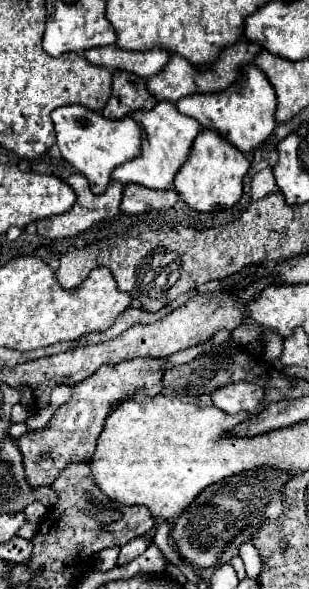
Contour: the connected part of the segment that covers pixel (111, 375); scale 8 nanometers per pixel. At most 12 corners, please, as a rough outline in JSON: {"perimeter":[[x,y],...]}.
{"perimeter":[[165,359],[103,365],[19,439],[29,485],[89,459],[115,405],[161,391]]}

